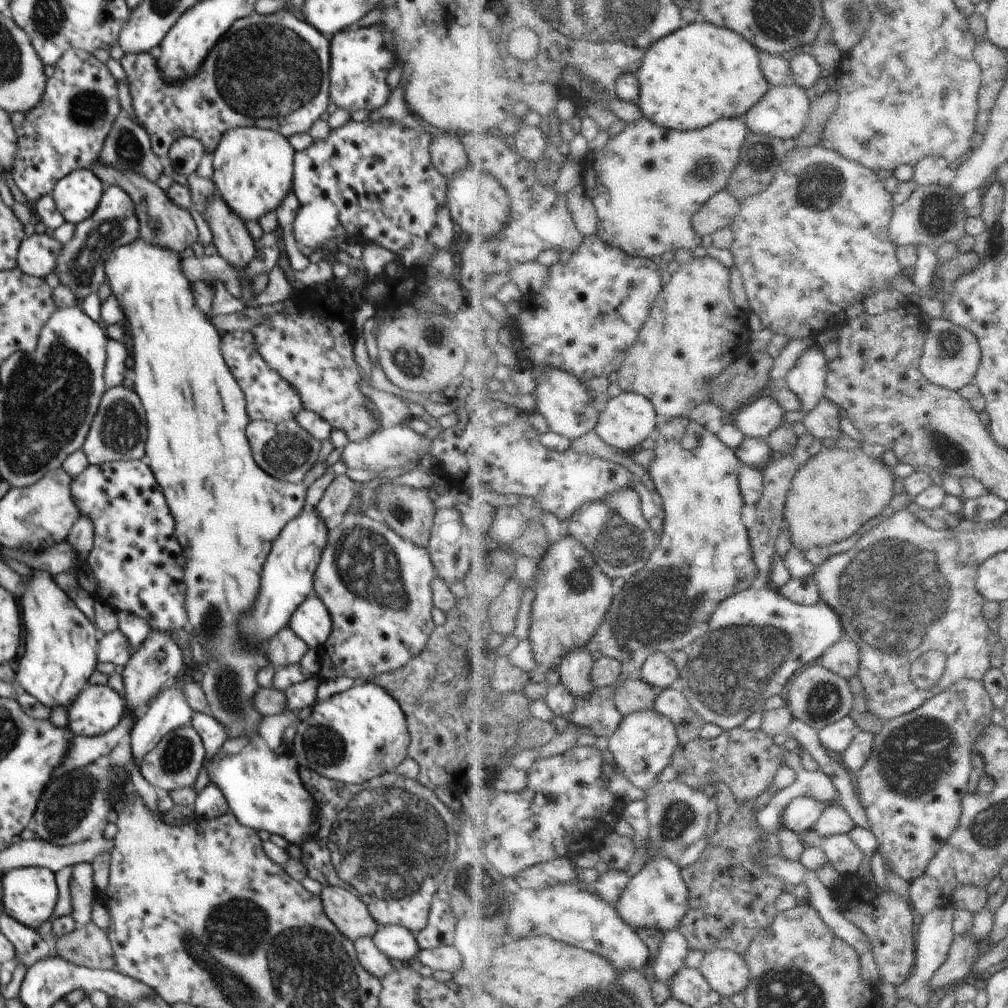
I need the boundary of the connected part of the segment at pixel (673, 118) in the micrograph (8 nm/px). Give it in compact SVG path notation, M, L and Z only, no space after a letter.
M705 19L685 25L648 50L642 68L637 72L642 84L641 109L656 124L679 131L702 130L723 118L745 118L772 90L763 70L763 52L743 34Z

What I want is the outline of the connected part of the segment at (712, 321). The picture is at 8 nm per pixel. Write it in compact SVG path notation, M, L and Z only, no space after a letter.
M714 256L698 257L672 276L660 293L651 318L643 328L640 340L629 352L626 362L619 370L619 384L623 391L634 391L654 401L661 419L684 417L698 406L711 400L712 385L722 372L728 370L739 358L751 352L751 311L744 310L734 302L732 270Z

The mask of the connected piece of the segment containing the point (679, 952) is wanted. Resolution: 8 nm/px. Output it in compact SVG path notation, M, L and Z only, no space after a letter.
M680 930L665 933L661 953L652 968L656 978L665 983L672 991L674 978L686 968L686 958L690 952L689 940Z

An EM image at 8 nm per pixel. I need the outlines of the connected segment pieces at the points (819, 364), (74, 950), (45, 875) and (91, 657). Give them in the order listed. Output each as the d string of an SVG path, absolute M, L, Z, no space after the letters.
M814 344L788 375L788 386L800 398L808 414L811 413L825 398L828 384L830 360L819 344Z
M96 924L76 925L76 930L57 938L51 944L53 953L64 960L96 970L116 970L116 960L107 932L100 930Z
M20 867L9 870L2 877L3 911L24 926L34 930L40 928L44 922L50 920L54 914L54 907L58 900L58 887L55 872L46 867Z
M33 572L24 578L24 592L18 600L24 625L24 655L15 671L15 683L44 706L69 706L98 663L97 626L55 582L50 572Z

